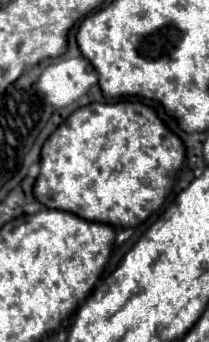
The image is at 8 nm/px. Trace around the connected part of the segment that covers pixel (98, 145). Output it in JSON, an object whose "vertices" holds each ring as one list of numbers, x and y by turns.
{"vertices":[[94,102,70,114,44,142,40,154,40,174,34,182,34,198,46,208,72,212,90,222,108,224,112,228,130,228,144,222,164,204,182,162,182,140,162,124,152,108,142,102]]}

